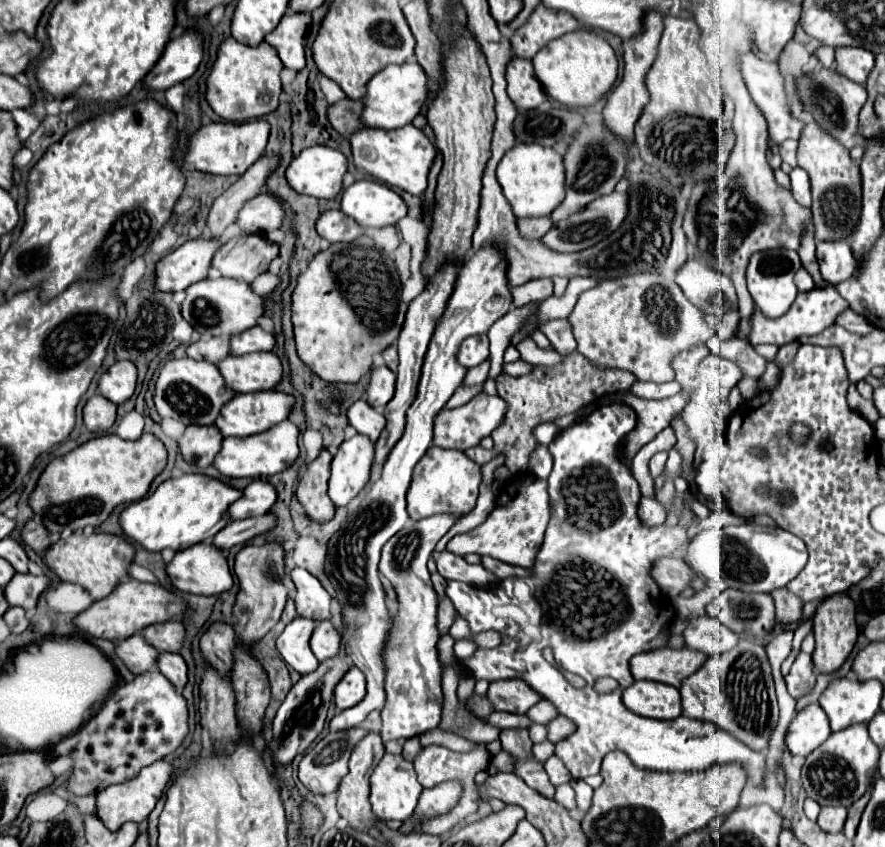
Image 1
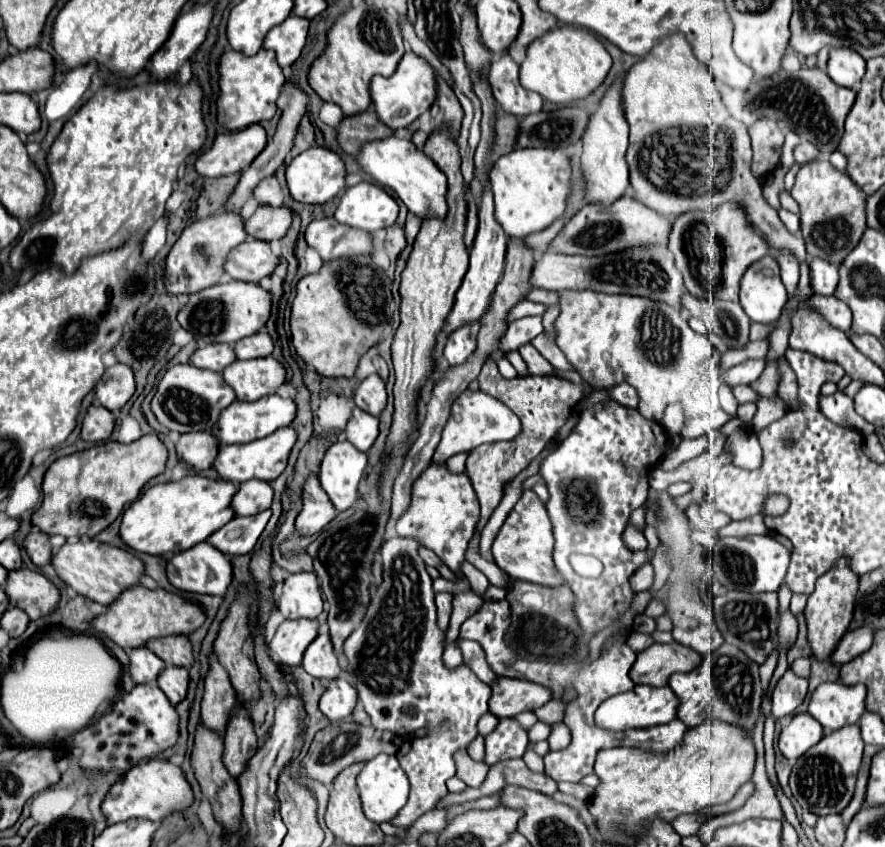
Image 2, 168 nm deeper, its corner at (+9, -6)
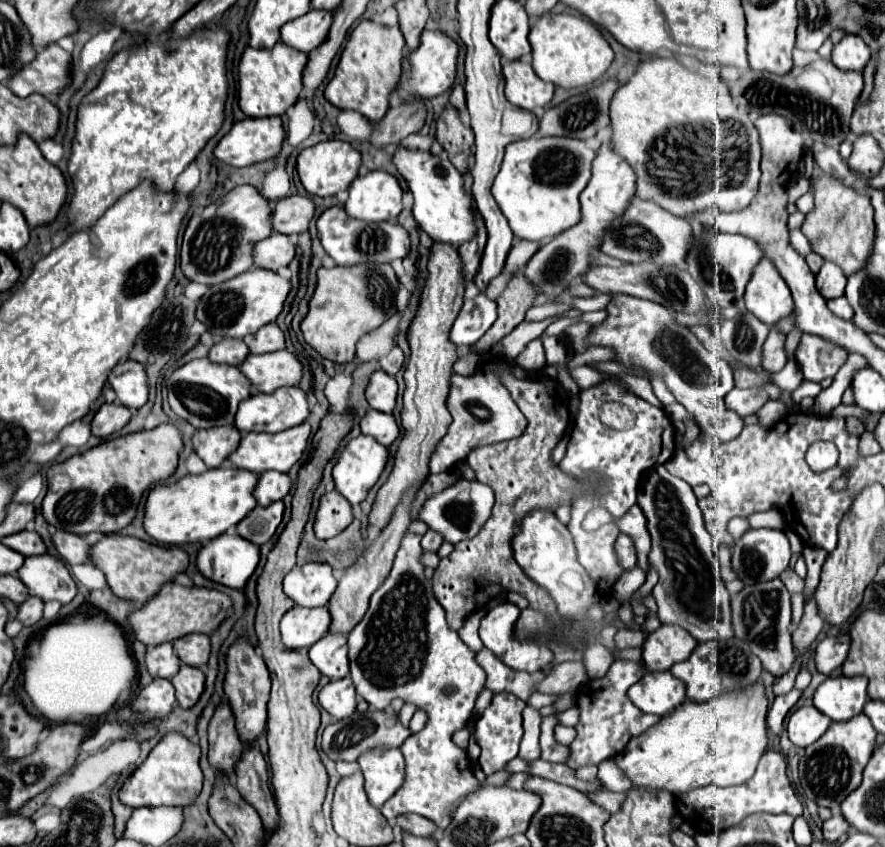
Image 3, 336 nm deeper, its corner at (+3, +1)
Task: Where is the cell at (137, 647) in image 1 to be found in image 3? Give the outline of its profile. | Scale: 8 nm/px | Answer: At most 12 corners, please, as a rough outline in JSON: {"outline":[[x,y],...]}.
{"outline":[[171,643],[147,647],[151,677],[173,679],[181,667]]}

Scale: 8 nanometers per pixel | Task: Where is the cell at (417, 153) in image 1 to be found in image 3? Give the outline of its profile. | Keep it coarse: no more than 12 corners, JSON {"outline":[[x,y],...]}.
{"outline":[[447,157],[393,159],[415,197],[413,217],[435,243],[477,235],[473,199]]}

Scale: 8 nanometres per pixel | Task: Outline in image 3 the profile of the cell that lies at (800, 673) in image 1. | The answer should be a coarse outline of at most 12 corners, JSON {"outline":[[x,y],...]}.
{"outline":[[797,689],[777,697],[767,713],[767,727],[781,733],[783,719],[797,703]]}

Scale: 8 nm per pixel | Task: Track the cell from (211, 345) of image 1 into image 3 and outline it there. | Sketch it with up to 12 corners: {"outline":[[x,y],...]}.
{"outline":[[221,339],[211,361],[241,365],[249,347],[239,339]]}

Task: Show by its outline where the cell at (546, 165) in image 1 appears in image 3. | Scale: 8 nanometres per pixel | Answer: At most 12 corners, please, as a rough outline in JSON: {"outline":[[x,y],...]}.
{"outline":[[571,137],[511,143],[491,193],[513,235],[581,221],[595,155]]}

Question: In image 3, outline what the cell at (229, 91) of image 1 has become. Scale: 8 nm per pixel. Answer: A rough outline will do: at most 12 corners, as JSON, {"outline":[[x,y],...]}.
{"outline":[[247,47],[239,107],[283,115],[303,89],[307,53]]}

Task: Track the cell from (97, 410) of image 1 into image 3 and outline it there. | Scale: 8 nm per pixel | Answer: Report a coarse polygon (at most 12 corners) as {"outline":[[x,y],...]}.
{"outline":[[103,403],[93,417],[97,437],[119,433],[133,413],[119,403]]}

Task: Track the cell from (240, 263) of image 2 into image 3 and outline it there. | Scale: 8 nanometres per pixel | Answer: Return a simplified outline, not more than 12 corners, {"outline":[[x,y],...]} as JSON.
{"outline":[[275,231],[255,245],[255,265],[277,271],[293,261],[295,243]]}

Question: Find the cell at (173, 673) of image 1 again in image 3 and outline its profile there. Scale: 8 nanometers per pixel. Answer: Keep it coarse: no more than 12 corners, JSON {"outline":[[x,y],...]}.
{"outline":[[181,665],[171,683],[177,701],[191,709],[205,689],[197,667]]}

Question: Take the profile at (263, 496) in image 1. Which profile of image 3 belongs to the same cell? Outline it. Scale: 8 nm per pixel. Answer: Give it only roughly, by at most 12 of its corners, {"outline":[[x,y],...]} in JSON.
{"outline":[[279,471],[259,477],[255,499],[271,505],[291,491],[291,477]]}

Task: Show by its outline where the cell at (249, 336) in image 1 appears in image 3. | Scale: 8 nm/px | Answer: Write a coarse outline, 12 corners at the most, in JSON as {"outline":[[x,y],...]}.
{"outline":[[277,323],[261,327],[243,341],[251,353],[285,349],[285,335]]}

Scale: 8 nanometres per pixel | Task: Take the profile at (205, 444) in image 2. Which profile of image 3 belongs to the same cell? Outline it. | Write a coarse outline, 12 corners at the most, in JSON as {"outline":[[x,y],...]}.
{"outline":[[235,427],[197,431],[193,445],[207,467],[239,447]]}

